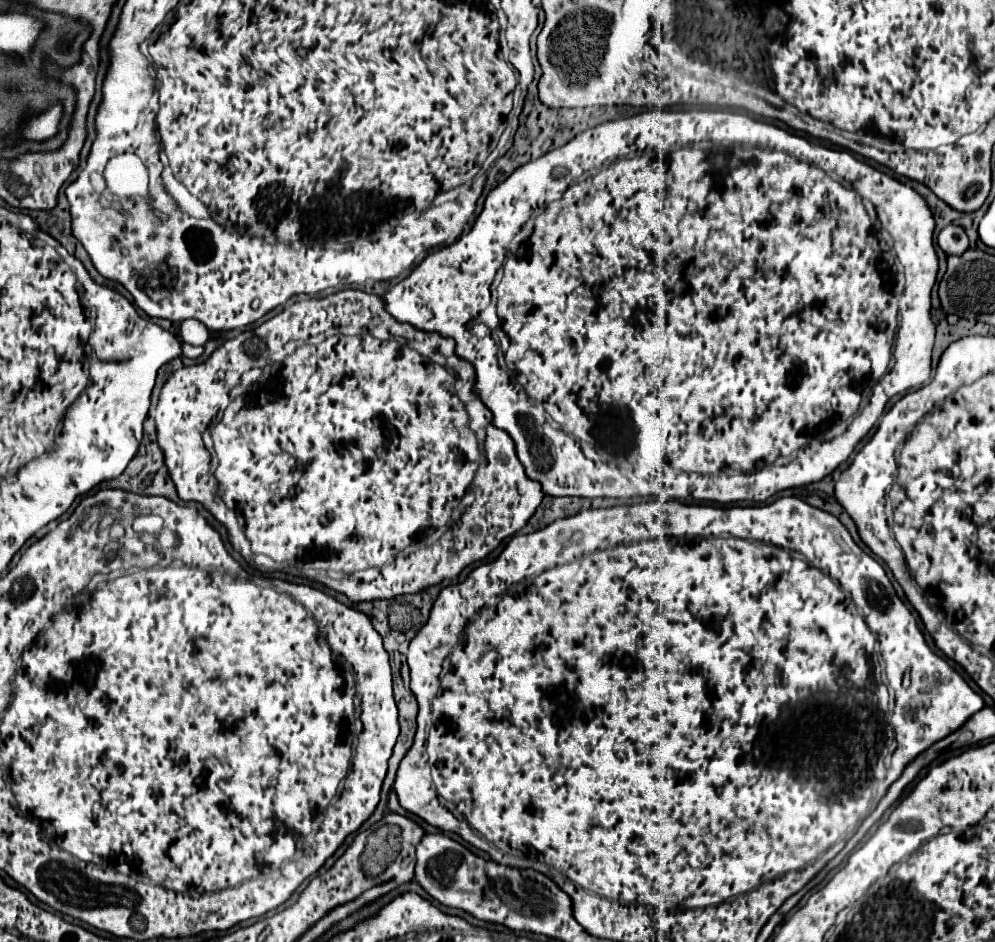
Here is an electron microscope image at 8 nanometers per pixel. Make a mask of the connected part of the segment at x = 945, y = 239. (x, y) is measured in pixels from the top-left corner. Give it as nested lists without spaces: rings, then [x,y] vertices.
[[[953,224],[941,230],[937,242],[945,254],[953,254],[953,256],[959,256],[969,248],[969,240],[967,240],[965,230],[961,226],[953,226]]]

